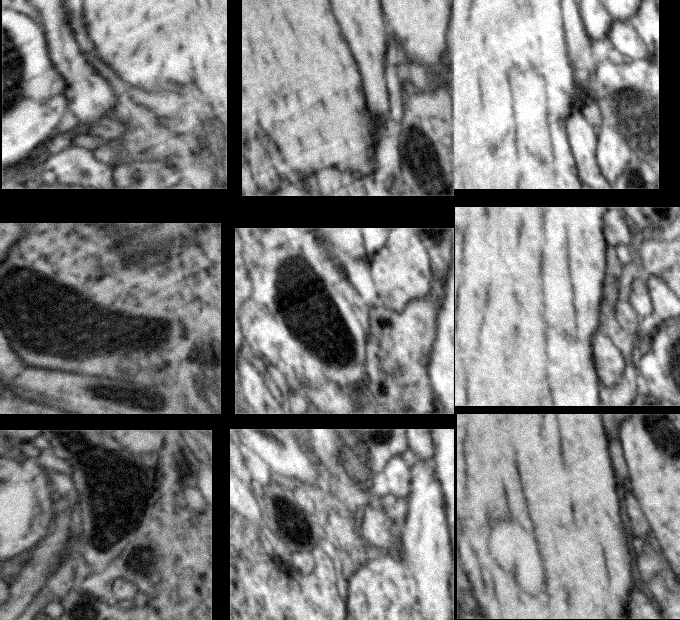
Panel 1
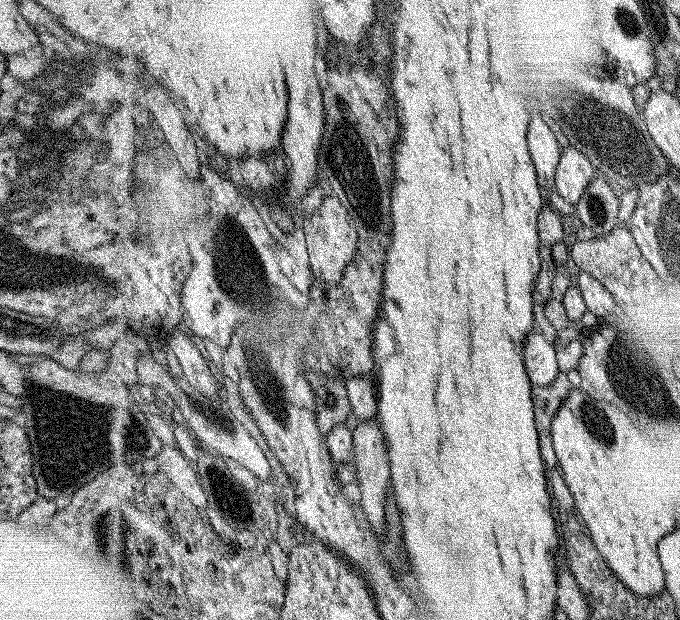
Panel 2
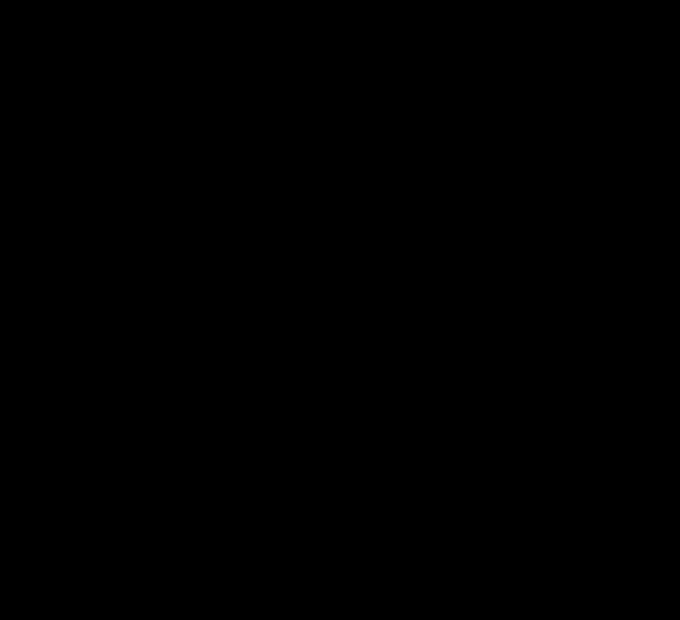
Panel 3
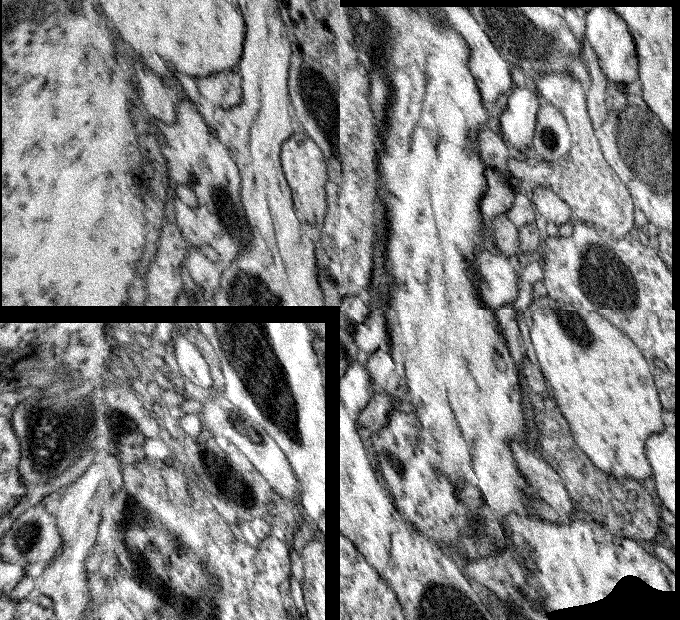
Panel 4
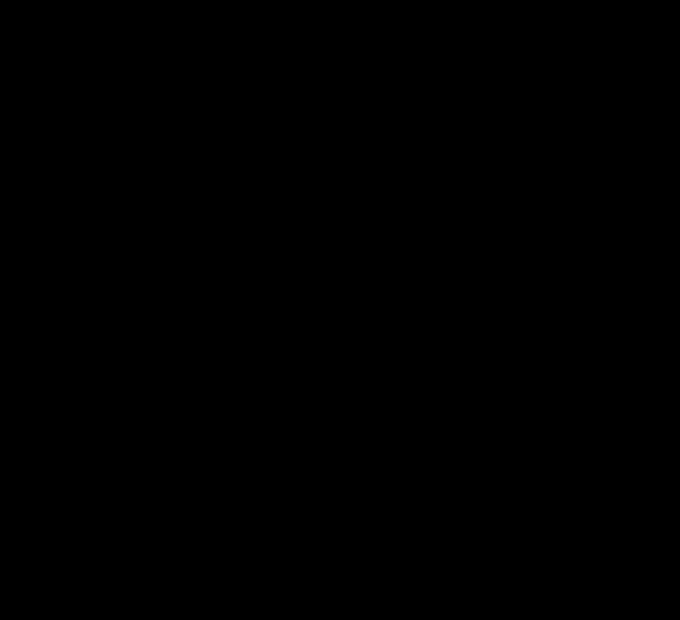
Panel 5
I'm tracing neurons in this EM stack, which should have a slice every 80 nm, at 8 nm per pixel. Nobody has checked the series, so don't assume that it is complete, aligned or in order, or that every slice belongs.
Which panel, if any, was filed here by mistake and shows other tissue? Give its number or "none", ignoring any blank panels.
none

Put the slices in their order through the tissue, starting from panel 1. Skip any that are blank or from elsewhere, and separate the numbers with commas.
1, 2, 4

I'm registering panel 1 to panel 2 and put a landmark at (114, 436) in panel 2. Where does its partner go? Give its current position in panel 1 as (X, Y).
(164, 467)

